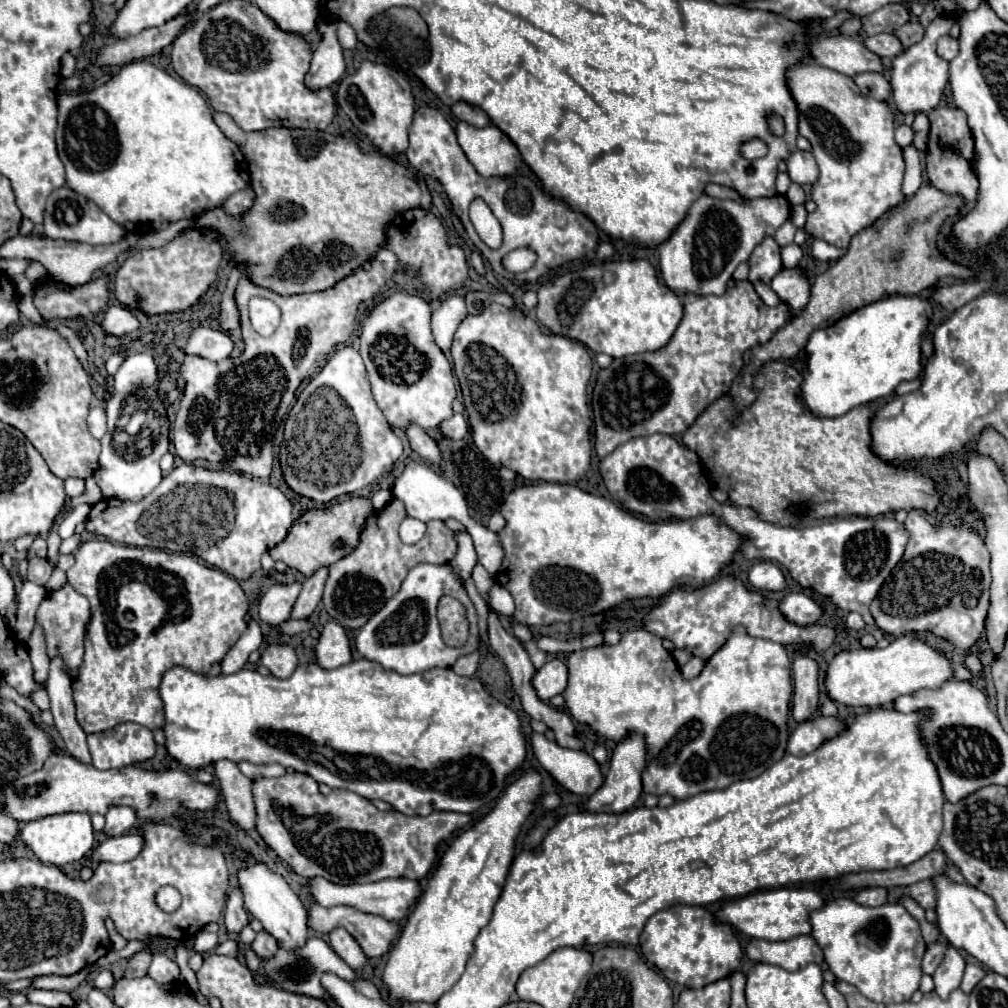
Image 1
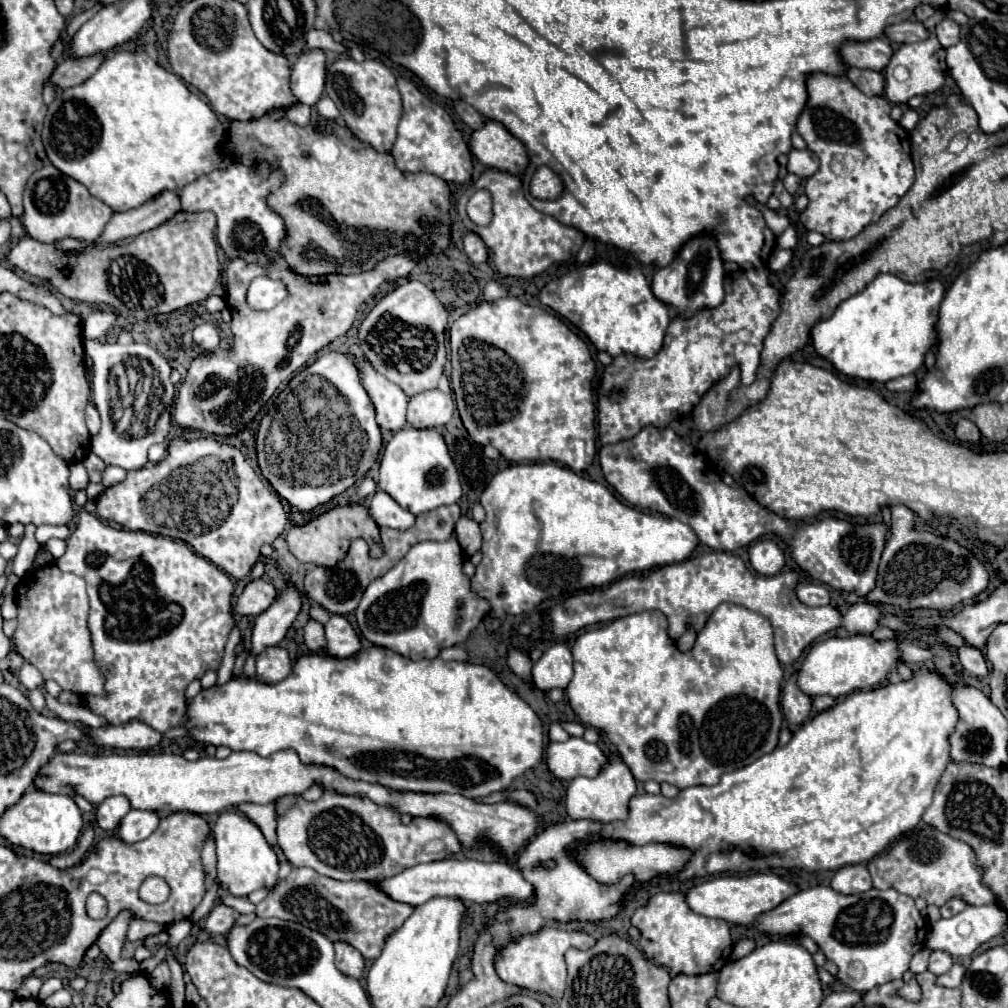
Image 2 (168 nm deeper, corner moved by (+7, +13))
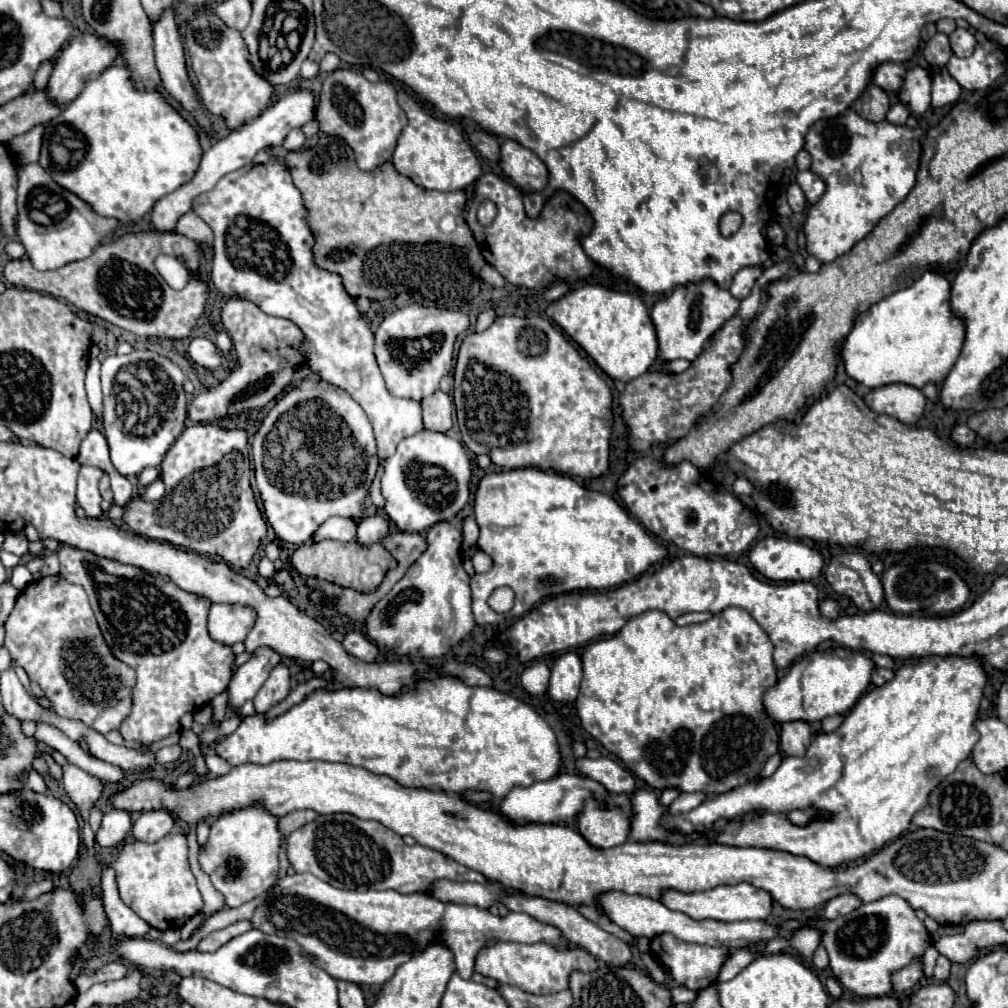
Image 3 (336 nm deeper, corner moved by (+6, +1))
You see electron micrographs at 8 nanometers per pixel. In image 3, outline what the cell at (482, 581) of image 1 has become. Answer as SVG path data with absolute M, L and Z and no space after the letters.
M478 550L472 558L472 564L474 564L476 572L488 572L492 568L492 558L484 550Z

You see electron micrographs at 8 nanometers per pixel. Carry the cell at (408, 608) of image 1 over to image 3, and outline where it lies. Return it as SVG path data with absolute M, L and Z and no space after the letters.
M438 522L426 534L428 550L408 568L394 588L372 608L366 618L368 638L396 656L430 660L446 656L454 644L474 630L470 578L462 568L462 530L452 522Z

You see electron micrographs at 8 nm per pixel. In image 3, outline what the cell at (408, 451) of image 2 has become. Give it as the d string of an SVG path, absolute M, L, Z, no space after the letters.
M422 430L410 438L404 438L396 452L384 460L384 512L402 532L424 532L438 522L452 520L466 506L470 496L468 484L470 460L464 446L446 434Z

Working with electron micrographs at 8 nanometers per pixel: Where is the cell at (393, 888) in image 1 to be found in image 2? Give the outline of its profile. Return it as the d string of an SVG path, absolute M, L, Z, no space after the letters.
M441 860L441 862L429 862L429 864L417 864L413 868L403 870L401 874L381 880L379 882L383 892L389 894L397 902L405 902L411 906L419 906L435 896L447 896L457 898L465 902L495 902L495 900L515 900L523 904L531 904L535 900L535 888L521 876L521 872L509 864L503 862L481 862L481 860Z

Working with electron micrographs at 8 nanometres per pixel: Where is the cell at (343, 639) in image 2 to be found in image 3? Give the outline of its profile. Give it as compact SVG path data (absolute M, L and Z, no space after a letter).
M348 632L342 640L342 646L348 654L352 654L354 658L358 658L362 662L374 662L378 656L376 644L366 640L360 632Z

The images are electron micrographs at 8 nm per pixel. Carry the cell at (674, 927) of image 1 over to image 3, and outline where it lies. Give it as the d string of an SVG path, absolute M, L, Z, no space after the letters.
M658 934L650 940L650 954L652 958L664 966L664 970L668 970L668 974L672 976L672 980L680 986L686 986L690 990L704 990L708 986L712 986L718 978L718 972L722 968L722 964L726 962L730 950L728 948L714 948L714 946L698 946L698 944L690 944L690 942L682 942L678 940L674 934Z

